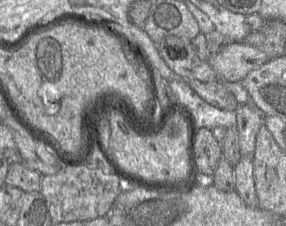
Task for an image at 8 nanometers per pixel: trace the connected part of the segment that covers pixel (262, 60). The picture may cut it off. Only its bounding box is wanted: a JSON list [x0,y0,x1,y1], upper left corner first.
[209,42,270,82]

